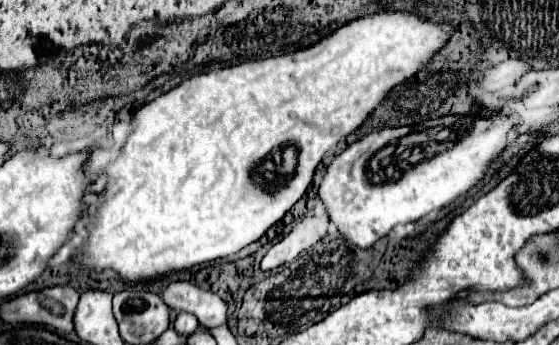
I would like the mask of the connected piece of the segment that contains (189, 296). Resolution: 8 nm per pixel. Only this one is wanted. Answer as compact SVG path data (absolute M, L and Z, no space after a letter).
M171 282L163 292L163 300L175 312L195 314L205 328L227 324L227 302L189 282Z

